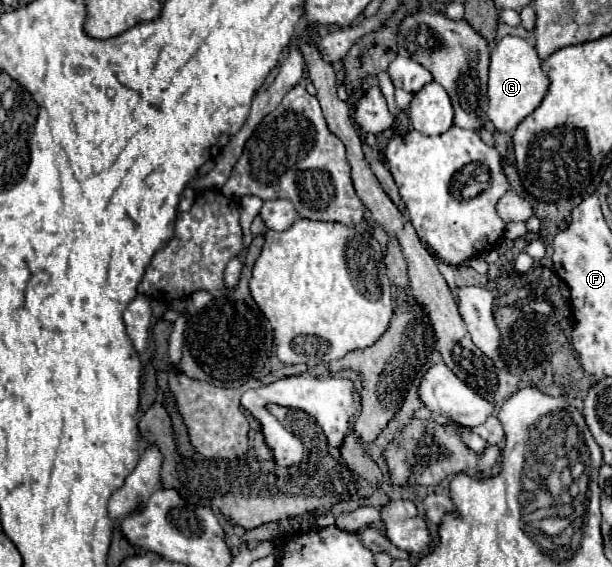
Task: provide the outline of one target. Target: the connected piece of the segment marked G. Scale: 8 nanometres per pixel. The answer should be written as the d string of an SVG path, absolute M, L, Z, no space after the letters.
M505 35L491 53L489 65L489 111L487 117L497 131L513 131L533 113L549 91L549 77L541 69L541 59L533 45L515 35Z

